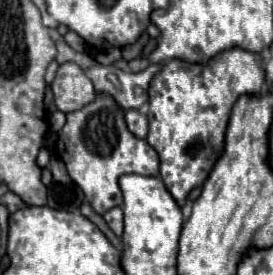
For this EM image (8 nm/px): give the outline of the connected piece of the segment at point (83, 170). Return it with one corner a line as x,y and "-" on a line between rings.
97,92
95,100
81,110
69,112
67,122
59,132
55,154
65,162
69,176
79,184
97,214
121,206
123,196
119,188
119,178
123,174
159,174
159,156
145,142
133,136
125,124
125,110
111,100
111,96

